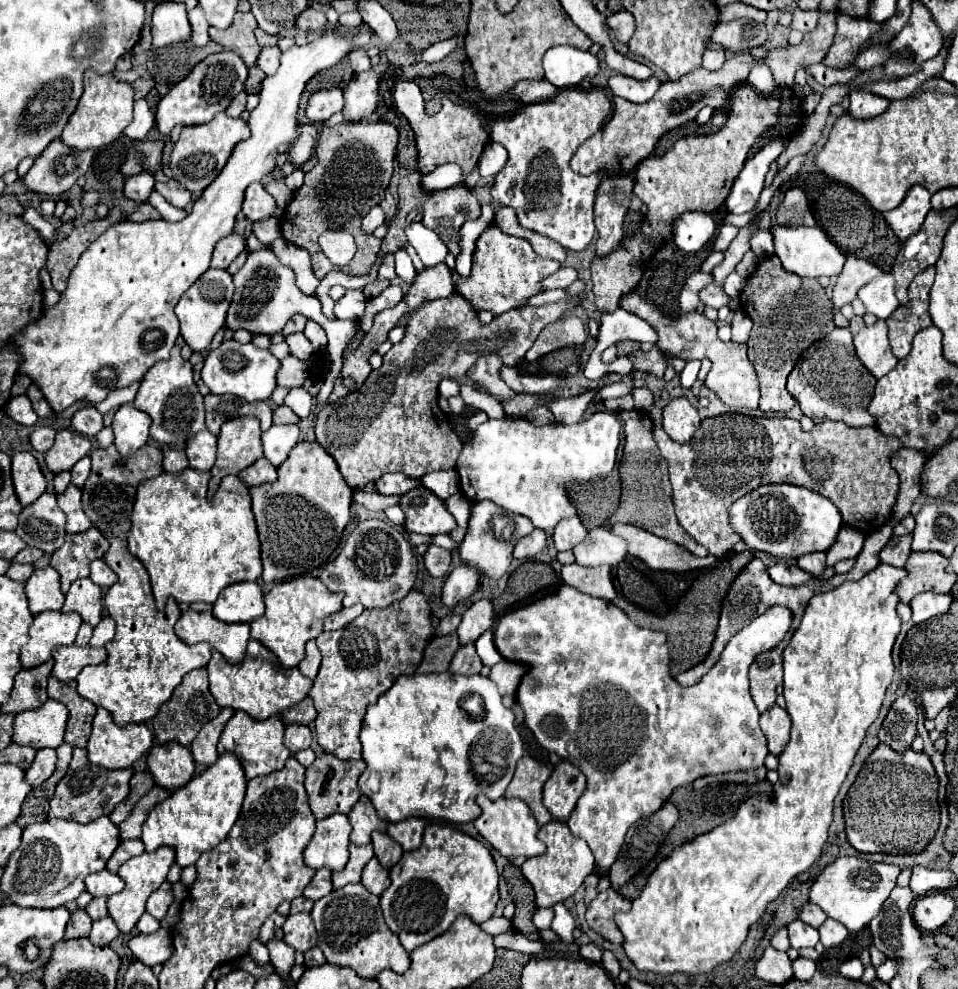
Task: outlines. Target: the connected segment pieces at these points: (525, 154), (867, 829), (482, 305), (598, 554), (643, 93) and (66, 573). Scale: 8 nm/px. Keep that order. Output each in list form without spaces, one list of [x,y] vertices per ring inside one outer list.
[[[563,90],[553,102],[527,104],[515,116],[498,118],[491,140],[507,148],[509,158],[495,176],[491,196],[497,206],[511,206],[523,228],[535,230],[567,250],[589,246],[593,224],[593,196],[603,172],[581,176],[571,170],[569,160],[577,148],[593,136],[611,112],[611,98],[603,90]]]
[[[879,744],[851,784],[847,804],[843,800],[847,842],[861,854],[921,852],[933,840],[939,826],[937,786],[937,774],[923,752],[895,752],[889,746]]]
[[[491,226],[477,240],[471,276],[457,280],[457,292],[467,298],[479,312],[491,310],[495,314],[503,314],[507,310],[523,306],[529,296],[539,294],[541,280],[551,276],[559,268],[561,264],[557,264],[555,260],[537,256],[527,240],[503,234],[497,226]]]
[[[595,528],[589,530],[583,544],[573,548],[573,554],[579,566],[617,566],[627,556],[627,544],[607,528]]]
[[[613,76],[609,78],[609,88],[613,92],[613,96],[619,96],[623,100],[635,102],[635,104],[643,104],[647,100],[653,98],[653,94],[659,88],[659,80],[653,76],[651,80],[635,80],[629,76]]]
[[[89,528],[81,534],[67,534],[63,546],[51,556],[51,566],[61,576],[61,590],[67,592],[77,578],[89,576],[91,560],[101,558],[105,550],[107,542],[97,528]]]

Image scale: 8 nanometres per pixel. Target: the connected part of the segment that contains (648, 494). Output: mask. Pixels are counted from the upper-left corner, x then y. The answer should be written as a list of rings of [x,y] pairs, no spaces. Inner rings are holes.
[[[621,410],[617,416],[621,418],[625,432],[623,458],[619,462],[623,494],[621,494],[621,506],[615,512],[615,518],[611,518],[611,524],[615,522],[635,524],[647,532],[653,532],[655,536],[681,544],[695,556],[707,556],[707,548],[695,544],[695,540],[691,540],[691,536],[681,528],[681,524],[675,518],[671,504],[671,486],[667,476],[667,462],[663,460],[663,456],[659,456],[659,450],[655,448],[651,418],[643,410]]]

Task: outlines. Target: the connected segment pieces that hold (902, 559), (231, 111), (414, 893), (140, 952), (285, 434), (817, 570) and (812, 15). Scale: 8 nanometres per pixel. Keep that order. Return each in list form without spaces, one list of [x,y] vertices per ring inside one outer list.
[[[911,534],[893,536],[881,550],[881,562],[895,568],[903,568],[909,554],[911,554]]]
[[[243,90],[243,92],[239,92],[239,96],[233,98],[233,102],[227,108],[227,114],[229,116],[241,116],[241,112],[245,110],[245,100],[247,100],[247,92]]]
[[[431,822],[425,828],[421,846],[417,850],[403,854],[399,874],[393,876],[393,868],[391,868],[391,886],[381,894],[381,908],[383,908],[385,922],[399,936],[403,948],[407,952],[413,952],[417,946],[437,938],[441,932],[447,932],[451,922],[459,914],[467,914],[475,924],[489,920],[495,914],[495,906],[499,900],[497,880],[499,880],[499,872],[493,862],[493,856],[479,840],[471,838],[469,834],[457,830],[451,824]]]
[[[159,928],[157,932],[151,934],[133,936],[129,940],[129,948],[137,960],[141,960],[147,966],[155,966],[169,960],[173,952],[173,942],[171,942],[171,934]]]
[[[285,424],[285,426],[271,426],[267,432],[261,434],[263,440],[263,450],[265,458],[273,464],[279,466],[291,452],[291,448],[299,440],[299,428],[295,424]]]
[[[809,552],[797,558],[797,566],[805,572],[809,572],[811,576],[821,576],[827,570],[827,562],[825,562],[825,552]]]
[[[795,10],[793,12],[793,22],[791,22],[791,28],[795,30],[801,30],[801,32],[809,32],[817,26],[817,18],[819,18],[819,12],[817,10],[811,10],[811,12],[805,12],[805,10]]]

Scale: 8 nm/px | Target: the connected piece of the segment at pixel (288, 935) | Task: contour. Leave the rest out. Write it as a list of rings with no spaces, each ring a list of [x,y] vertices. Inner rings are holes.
[[[309,912],[289,914],[283,924],[283,932],[285,932],[283,940],[297,952],[307,952],[317,944],[317,930]]]

